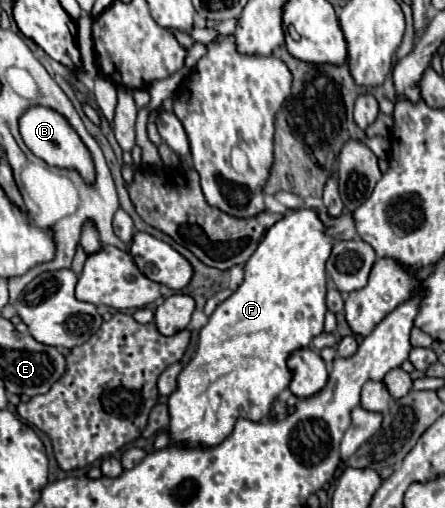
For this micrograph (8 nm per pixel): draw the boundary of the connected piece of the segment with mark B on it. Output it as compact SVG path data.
M30 106L18 120L18 130L20 136L24 140L24 144L28 146L28 150L42 158L48 166L56 166L56 168L66 168L66 170L76 170L82 180L86 184L94 184L96 178L96 170L94 170L94 160L90 150L86 148L86 144L82 142L82 138L76 134L76 130L70 126L70 122L56 110L46 108L46 106Z

